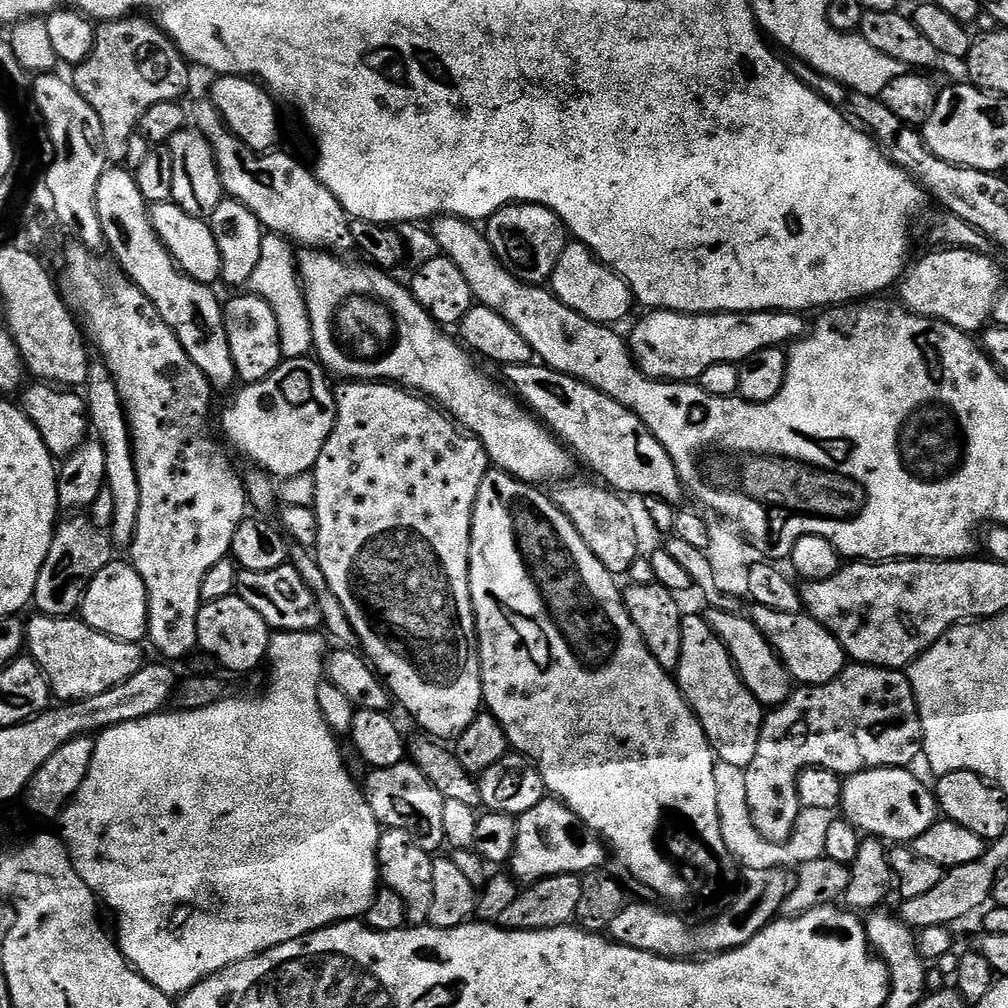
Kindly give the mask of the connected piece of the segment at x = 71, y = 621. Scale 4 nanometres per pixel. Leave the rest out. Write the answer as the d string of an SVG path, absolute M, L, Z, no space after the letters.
M36 614L33 617L33 620L29 619L26 624L26 648L31 659L44 671L48 687L57 701L75 702L106 694L106 690L126 682L130 674L138 674L138 670L146 663L139 643L127 644L110 638L79 618L43 614Z

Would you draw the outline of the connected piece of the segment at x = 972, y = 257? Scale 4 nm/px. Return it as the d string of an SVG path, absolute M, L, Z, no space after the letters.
M945 247L928 251L932 252L921 260L913 259L900 277L899 303L919 316L941 320L969 334L979 333L991 321L994 302L1006 284L999 266L991 260L991 255L975 252L973 248Z

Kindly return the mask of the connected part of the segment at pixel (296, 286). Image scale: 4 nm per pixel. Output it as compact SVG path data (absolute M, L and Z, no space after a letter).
M275 234L265 235L262 242L262 255L258 258L258 266L254 269L250 285L251 295L260 296L266 302L270 302L270 306L274 310L274 318L278 318L278 338L285 358L307 356L313 351L310 314L304 297L304 285L298 271L298 256L295 251L292 253L291 247L293 248L293 245L285 237Z

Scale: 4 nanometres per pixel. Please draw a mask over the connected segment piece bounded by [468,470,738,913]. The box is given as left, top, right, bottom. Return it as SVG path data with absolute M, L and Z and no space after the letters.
M489 470L482 478L482 486L478 486L478 498L474 502L472 514L468 577L472 609L476 615L476 639L480 641L483 707L494 718L498 718L509 745L536 765L544 779L545 789L553 797L559 798L591 832L604 841L614 860L616 856L617 862L654 895L685 908L680 909L685 913L692 912L707 892L728 892L732 887L737 887L738 864L727 852L719 826L717 786L714 783L716 753L712 751L696 713L680 693L680 685L670 675L669 669L658 666L638 626L634 626L624 605L621 585L616 585L619 584L617 577L611 576L606 566L594 558L590 546L582 542L582 534L574 530L570 518L566 518L555 499L551 495L543 496L540 491L539 487L526 484L509 472L499 470Z

